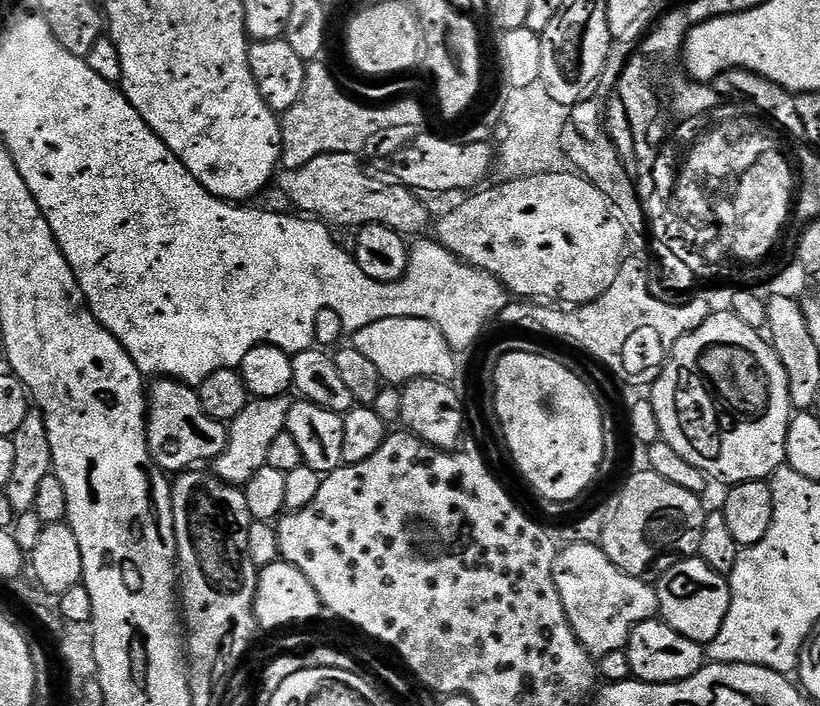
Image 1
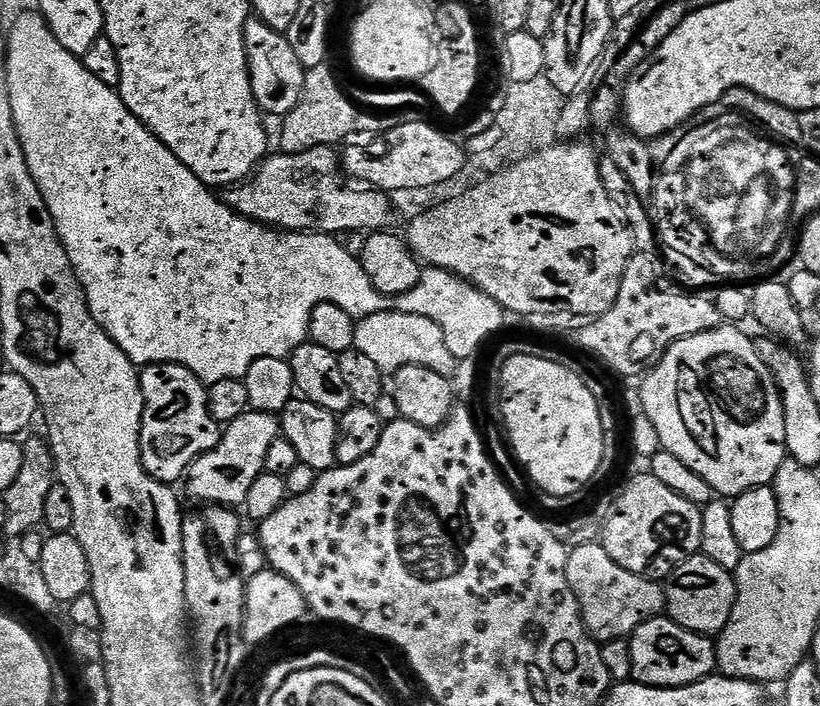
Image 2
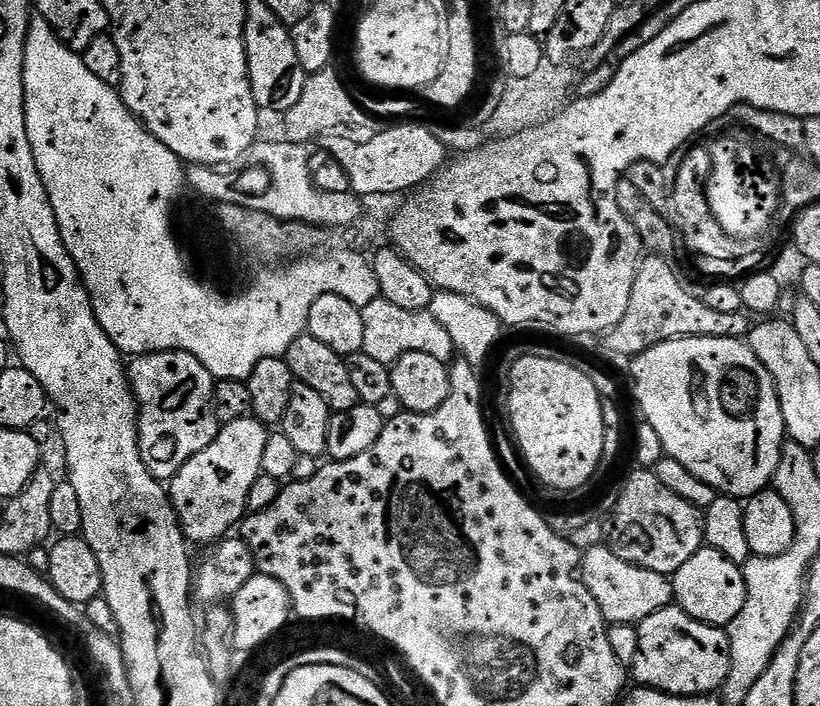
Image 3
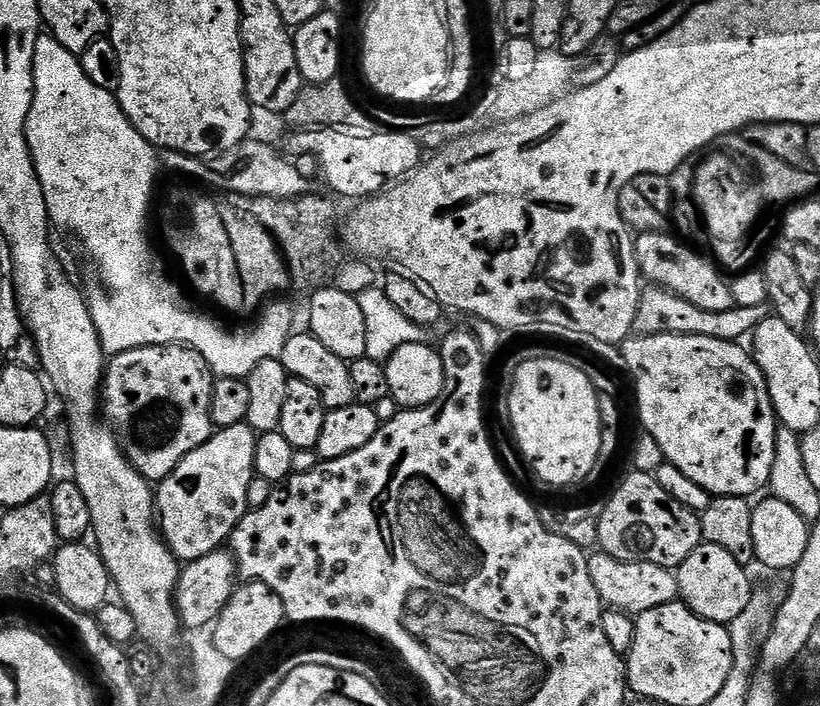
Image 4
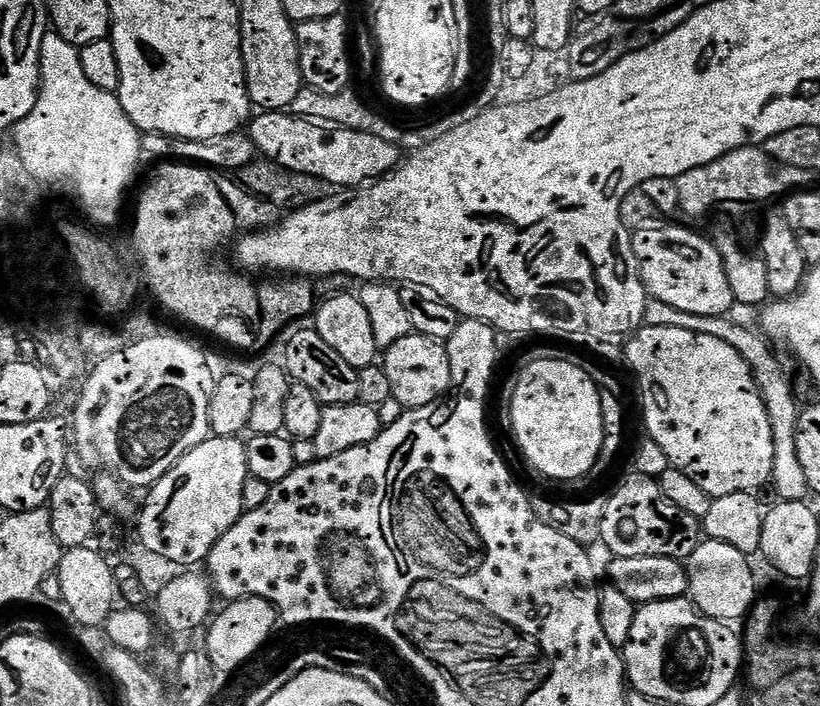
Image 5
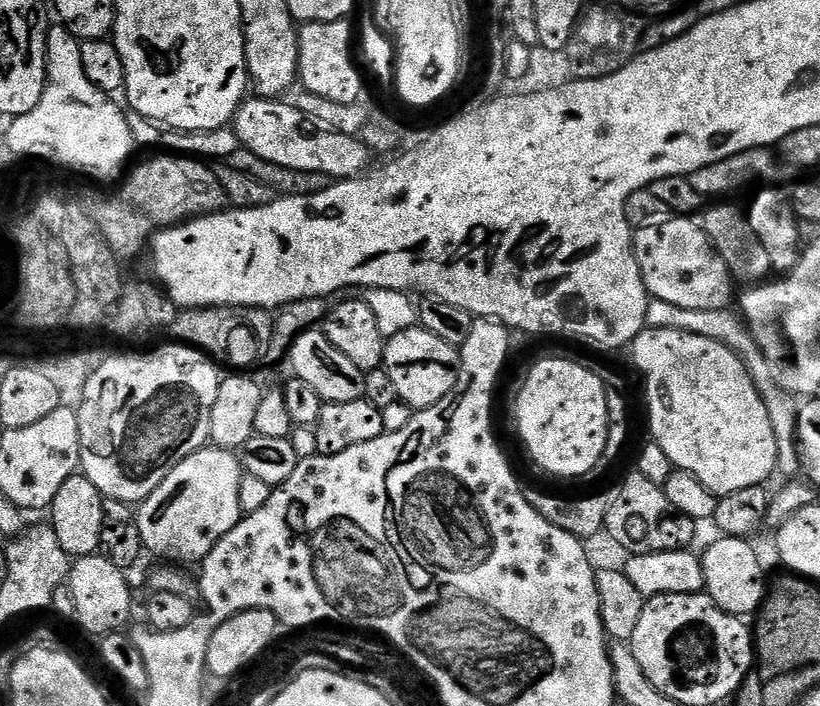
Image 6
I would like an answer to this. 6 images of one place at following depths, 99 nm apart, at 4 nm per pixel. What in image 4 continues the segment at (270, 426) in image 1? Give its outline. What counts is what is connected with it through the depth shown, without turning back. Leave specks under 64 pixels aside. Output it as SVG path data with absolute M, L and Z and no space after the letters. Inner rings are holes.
M247 423L219 429L206 443L198 446L198 450L186 454L186 458L182 458L180 465L165 480L159 481L154 492L158 531L177 560L181 562L197 560L217 551L223 545L220 543L223 540L225 543L231 537L240 519L250 511L248 487L252 477L256 475L254 466L256 438L257 433L253 432Z

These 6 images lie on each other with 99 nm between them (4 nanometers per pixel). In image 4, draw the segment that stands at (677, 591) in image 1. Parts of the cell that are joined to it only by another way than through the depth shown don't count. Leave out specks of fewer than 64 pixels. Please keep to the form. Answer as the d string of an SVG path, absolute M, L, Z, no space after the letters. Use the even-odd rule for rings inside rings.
M701 542L694 554L690 554L690 558L686 558L686 562L682 562L680 567L675 569L676 581L680 587L679 599L703 620L731 625L732 620L746 610L754 595L748 571L749 569L739 564L727 550L722 550L722 546Z

